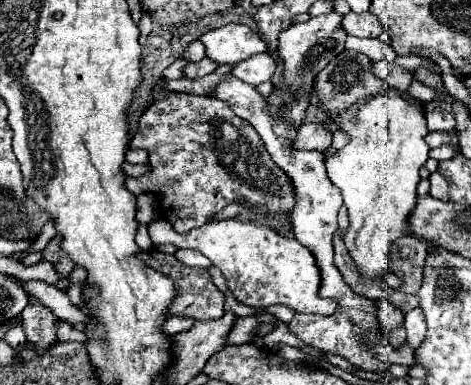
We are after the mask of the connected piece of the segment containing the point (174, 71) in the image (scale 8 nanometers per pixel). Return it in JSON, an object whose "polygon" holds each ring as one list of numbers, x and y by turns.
{"polygon":[[179,56,163,74,165,74,165,78,169,78,169,80,179,80,179,78,185,78,185,68,187,66,191,66,193,62,189,62,187,58,183,58,183,56]]}

